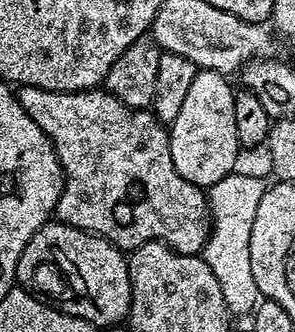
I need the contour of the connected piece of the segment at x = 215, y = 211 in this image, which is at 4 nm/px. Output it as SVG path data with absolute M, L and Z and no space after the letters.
M233 171L226 179L218 179L207 190L210 228L208 242L204 244L204 262L214 271L218 287L222 287L222 299L226 299L229 314L251 314L258 304L260 292L254 283L254 271L250 267L250 231L254 227L254 215L258 215L258 203L266 188L252 173Z

